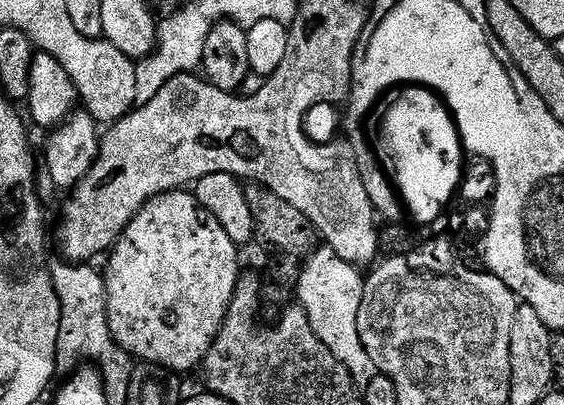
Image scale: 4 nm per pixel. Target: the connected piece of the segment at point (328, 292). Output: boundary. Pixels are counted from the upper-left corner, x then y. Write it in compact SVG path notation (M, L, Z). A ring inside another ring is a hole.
M326 245L317 246L299 268L298 303L310 317L314 333L322 345L326 345L326 349L330 349L330 353L342 361L357 384L365 385L377 374L377 370L370 353L366 353L366 345L362 345L362 337L358 337L358 309L362 309L365 280L360 271L357 264L342 261L334 249Z

